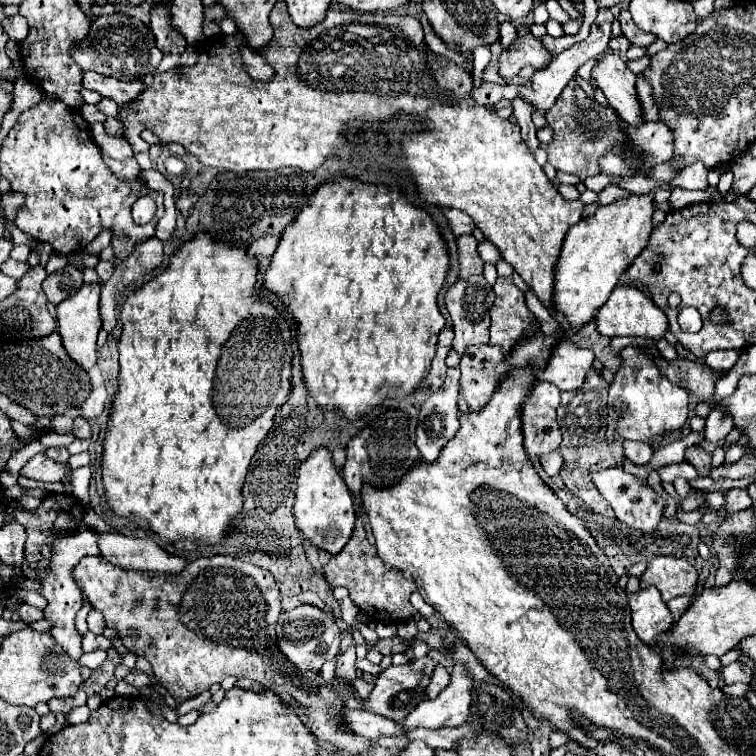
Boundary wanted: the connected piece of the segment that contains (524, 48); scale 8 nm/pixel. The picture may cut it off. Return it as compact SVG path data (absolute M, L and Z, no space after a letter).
M534 35L518 37L510 51L502 51L500 59L500 75L514 77L524 65L532 65L534 69L542 69L550 61L550 53L544 49L542 41L534 39Z

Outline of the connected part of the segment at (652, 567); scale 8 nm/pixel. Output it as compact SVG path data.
M656 557L648 563L648 569L640 577L640 587L646 589L650 585L658 587L662 593L664 603L668 603L674 597L694 597L696 583L698 583L698 571L692 563L686 559L676 557Z

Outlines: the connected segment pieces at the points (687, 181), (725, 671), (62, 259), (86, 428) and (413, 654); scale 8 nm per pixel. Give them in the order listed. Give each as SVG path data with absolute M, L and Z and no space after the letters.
M696 161L688 167L684 167L680 171L680 175L676 179L672 179L670 183L676 187L684 187L688 190L705 190L708 187L708 169L704 167L702 161Z
M740 661L728 665L728 667L722 667L722 679L726 681L726 685L732 685L732 683L750 683L752 679L752 669L742 665Z
M53 252L49 258L49 261L46 265L47 273L54 273L56 269L60 269L68 265L68 260L64 255L57 254Z
M76 417L76 419L74 419L74 429L72 429L72 433L74 433L78 439L90 437L90 425L88 425L88 421L82 419L82 417Z
M412 641L406 649L406 657L416 659L416 657L422 657L426 651L428 651L428 645L424 641Z

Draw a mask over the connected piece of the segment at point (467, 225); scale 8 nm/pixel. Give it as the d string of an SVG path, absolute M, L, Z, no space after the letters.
M446 209L446 211L444 211L444 215L446 215L446 219L448 219L448 223L450 223L450 227L452 227L452 231L454 231L454 235L456 235L456 237L472 235L472 233L474 233L476 223L474 223L468 215L464 215L464 211Z

